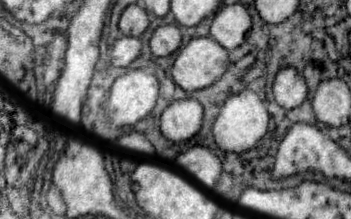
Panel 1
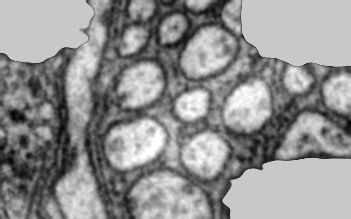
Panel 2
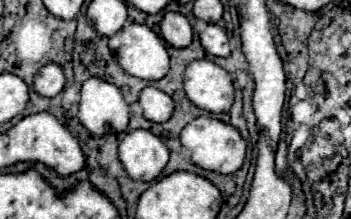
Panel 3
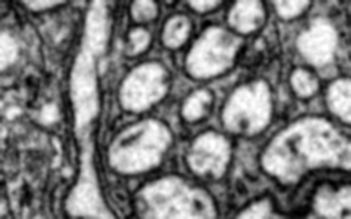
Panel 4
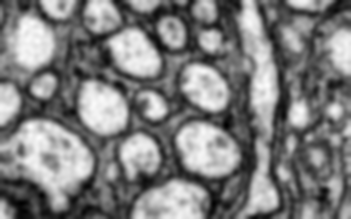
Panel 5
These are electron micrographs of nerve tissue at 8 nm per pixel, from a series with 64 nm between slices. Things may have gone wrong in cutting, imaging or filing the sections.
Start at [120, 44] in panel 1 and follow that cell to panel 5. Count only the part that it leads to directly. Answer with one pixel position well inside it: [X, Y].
[211, 40]

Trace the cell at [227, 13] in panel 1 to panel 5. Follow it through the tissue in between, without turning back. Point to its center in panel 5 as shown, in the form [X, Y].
[100, 16]

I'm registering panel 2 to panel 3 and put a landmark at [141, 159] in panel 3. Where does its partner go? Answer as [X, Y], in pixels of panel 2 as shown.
[209, 159]

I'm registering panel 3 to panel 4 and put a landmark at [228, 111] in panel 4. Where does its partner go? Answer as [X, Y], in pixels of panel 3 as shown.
[122, 111]

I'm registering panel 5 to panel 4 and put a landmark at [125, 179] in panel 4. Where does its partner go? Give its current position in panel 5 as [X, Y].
[225, 179]

